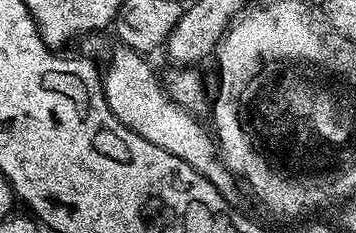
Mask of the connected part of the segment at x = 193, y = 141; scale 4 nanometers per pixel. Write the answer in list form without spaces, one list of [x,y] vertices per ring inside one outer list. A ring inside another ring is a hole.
[[[124,46],[117,48],[109,65],[103,68],[105,101],[113,117],[147,142],[167,150],[167,154],[183,158],[183,162],[195,170],[201,172],[205,168],[219,168],[219,152],[207,128],[205,133],[204,126],[165,93],[164,86],[157,81],[152,66],[145,61],[148,59],[142,53]]]

